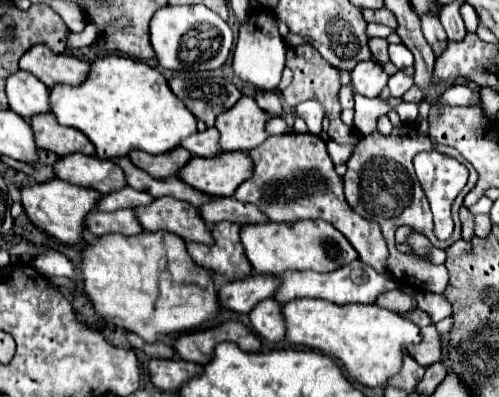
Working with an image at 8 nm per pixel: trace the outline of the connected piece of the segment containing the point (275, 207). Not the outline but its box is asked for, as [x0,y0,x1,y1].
[234,134,388,272]

